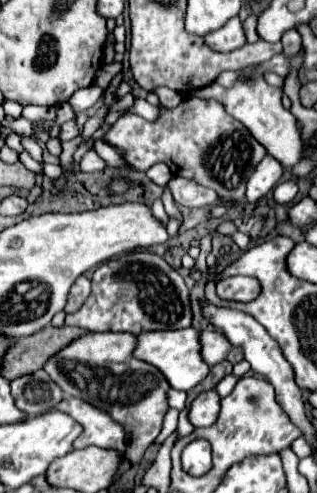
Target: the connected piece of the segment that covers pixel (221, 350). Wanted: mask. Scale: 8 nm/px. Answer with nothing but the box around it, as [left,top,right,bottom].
[200,331,242,365]

